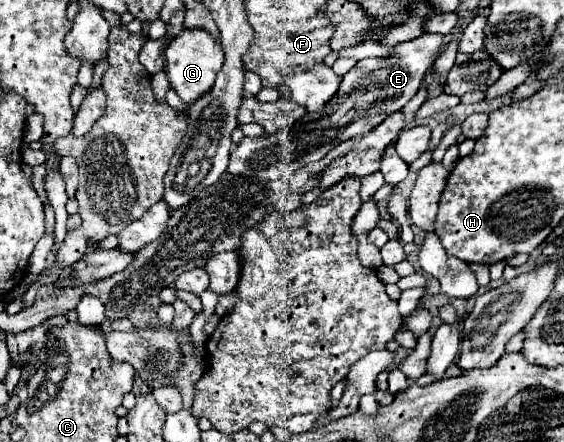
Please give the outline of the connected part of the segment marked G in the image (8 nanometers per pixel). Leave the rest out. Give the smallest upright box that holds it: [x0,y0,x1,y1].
[165,29,223,103]

